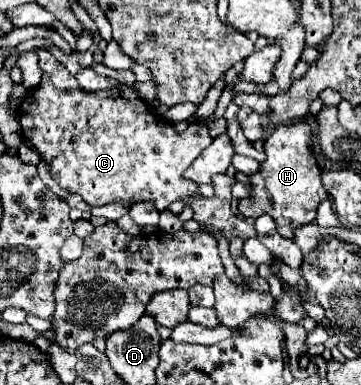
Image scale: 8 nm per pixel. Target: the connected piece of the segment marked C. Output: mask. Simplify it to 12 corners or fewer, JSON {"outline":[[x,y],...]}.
{"outline":[[47,50],[19,122],[89,206],[191,198],[213,140]]}

